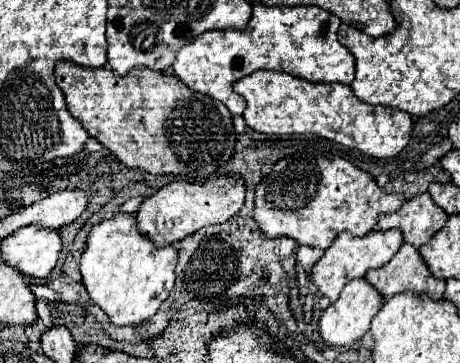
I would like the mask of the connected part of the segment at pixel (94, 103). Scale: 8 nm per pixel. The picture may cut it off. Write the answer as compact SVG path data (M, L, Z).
M59 61L55 67L55 81L65 93L69 113L81 121L85 131L103 143L125 167L143 169L151 175L181 175L191 179L209 179L223 167L235 149L237 133L233 129L229 109L211 99L189 91L175 75L157 73L145 67L129 71L125 77L111 69L81 67L71 61Z

